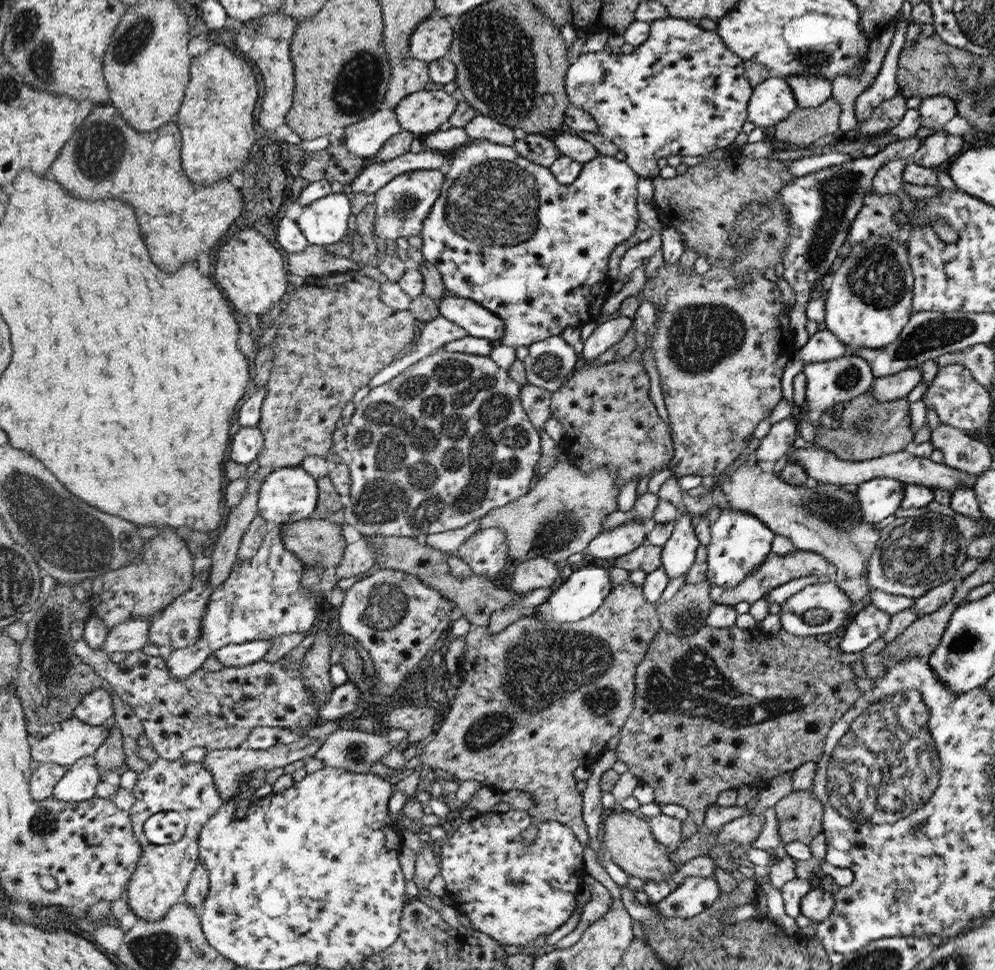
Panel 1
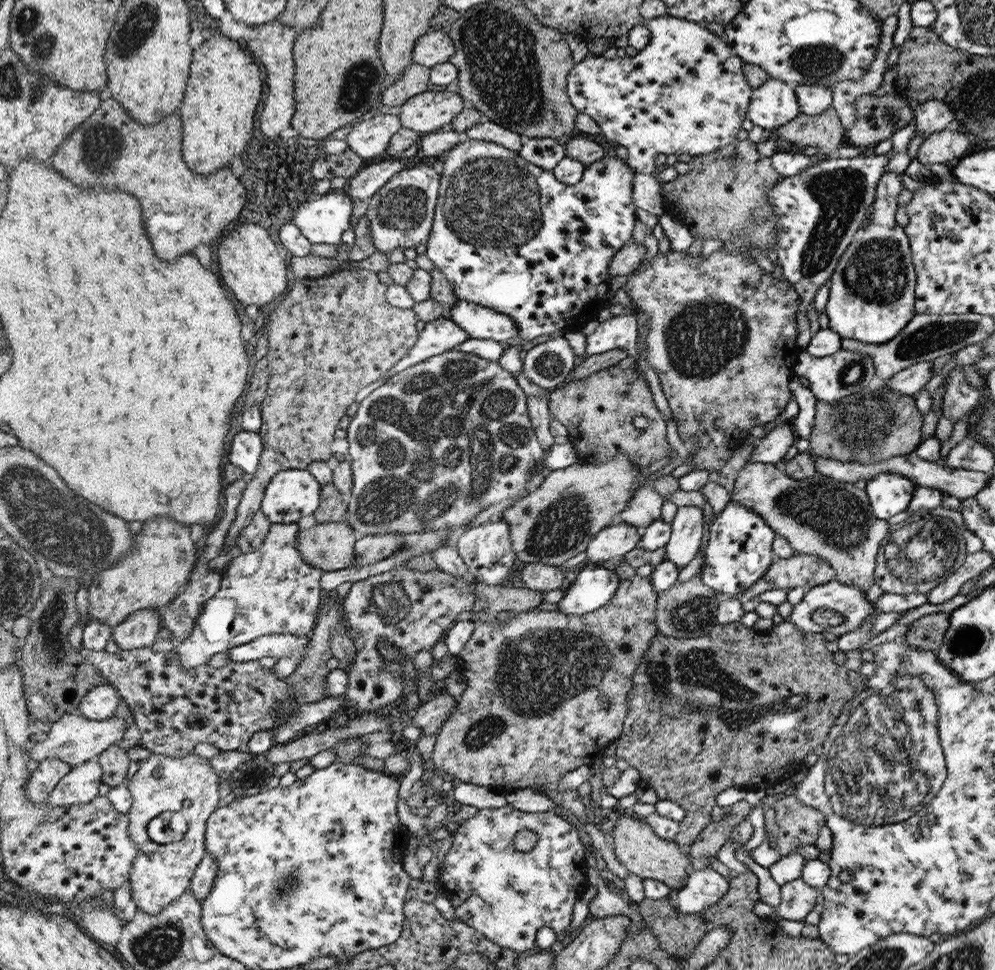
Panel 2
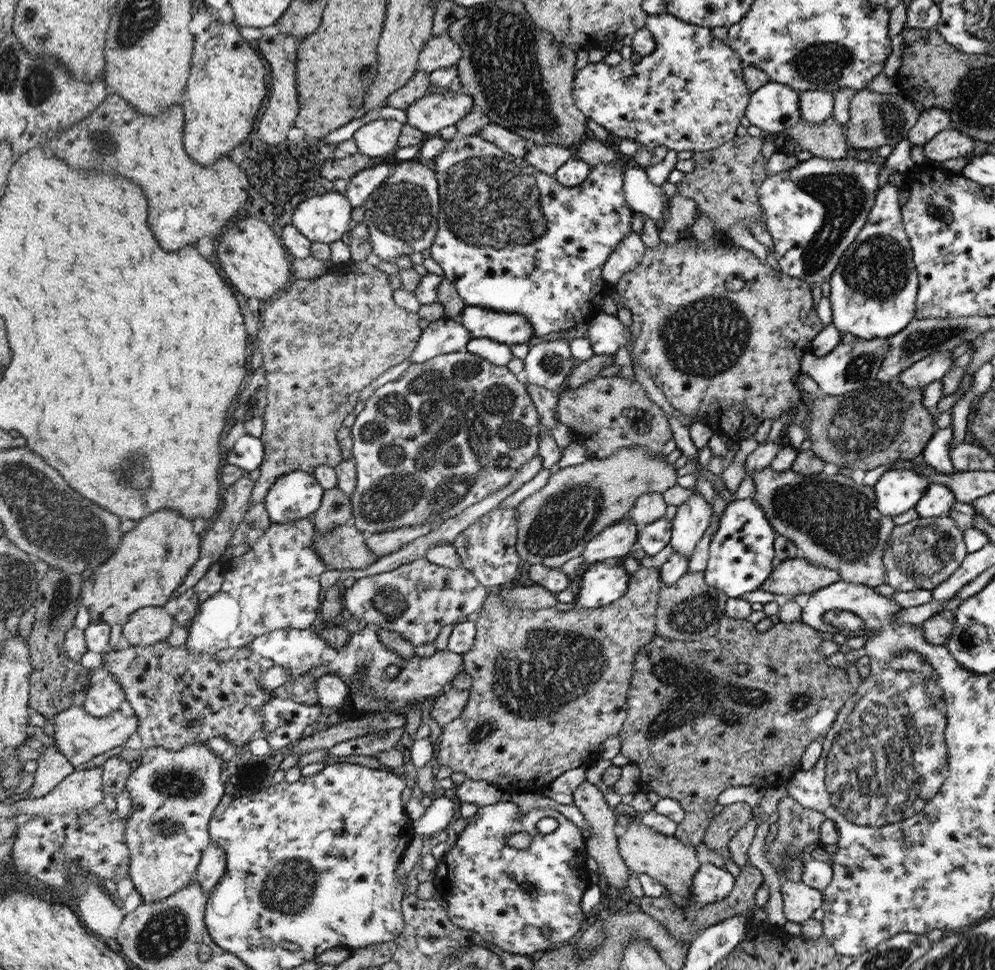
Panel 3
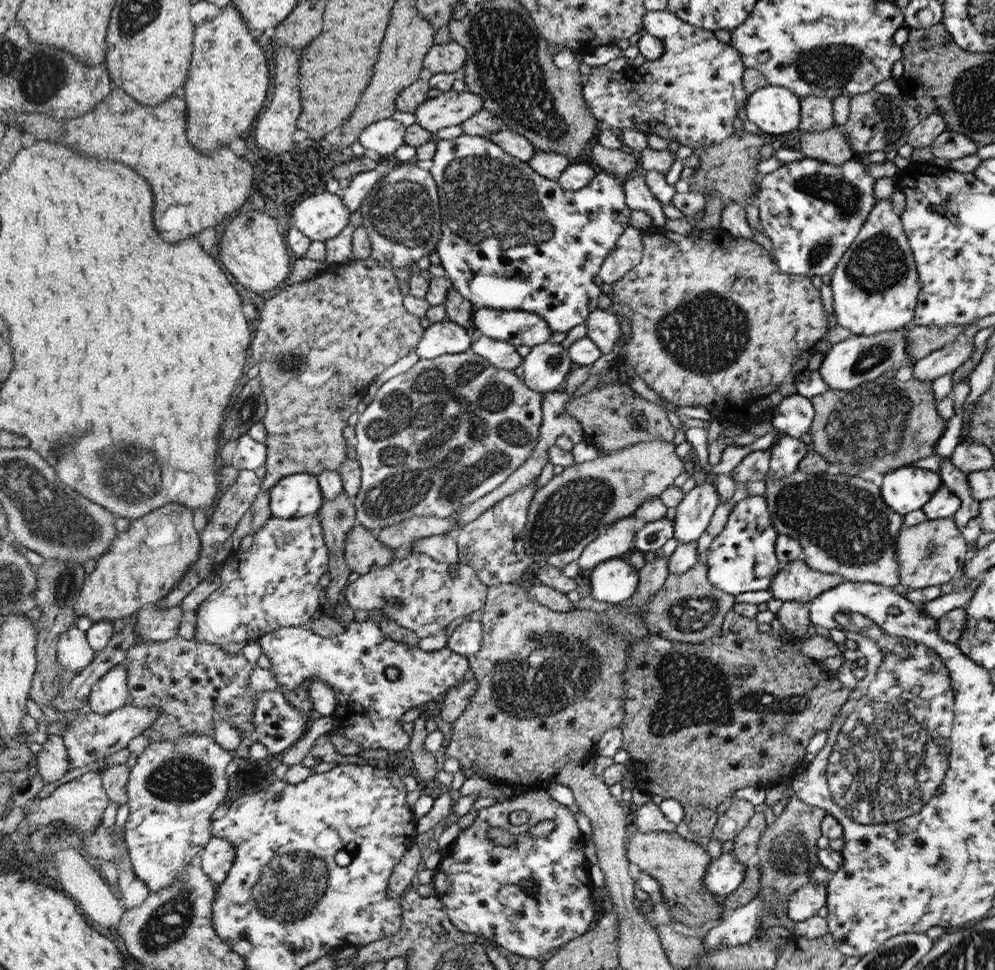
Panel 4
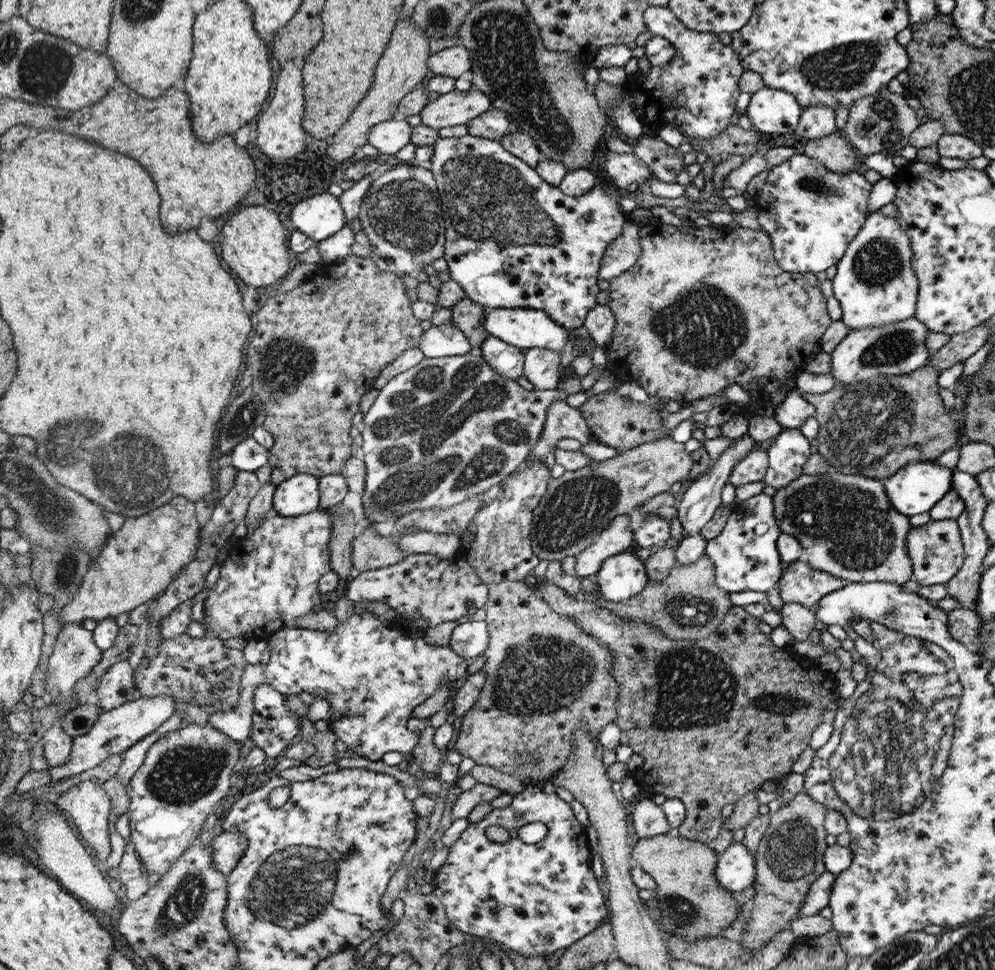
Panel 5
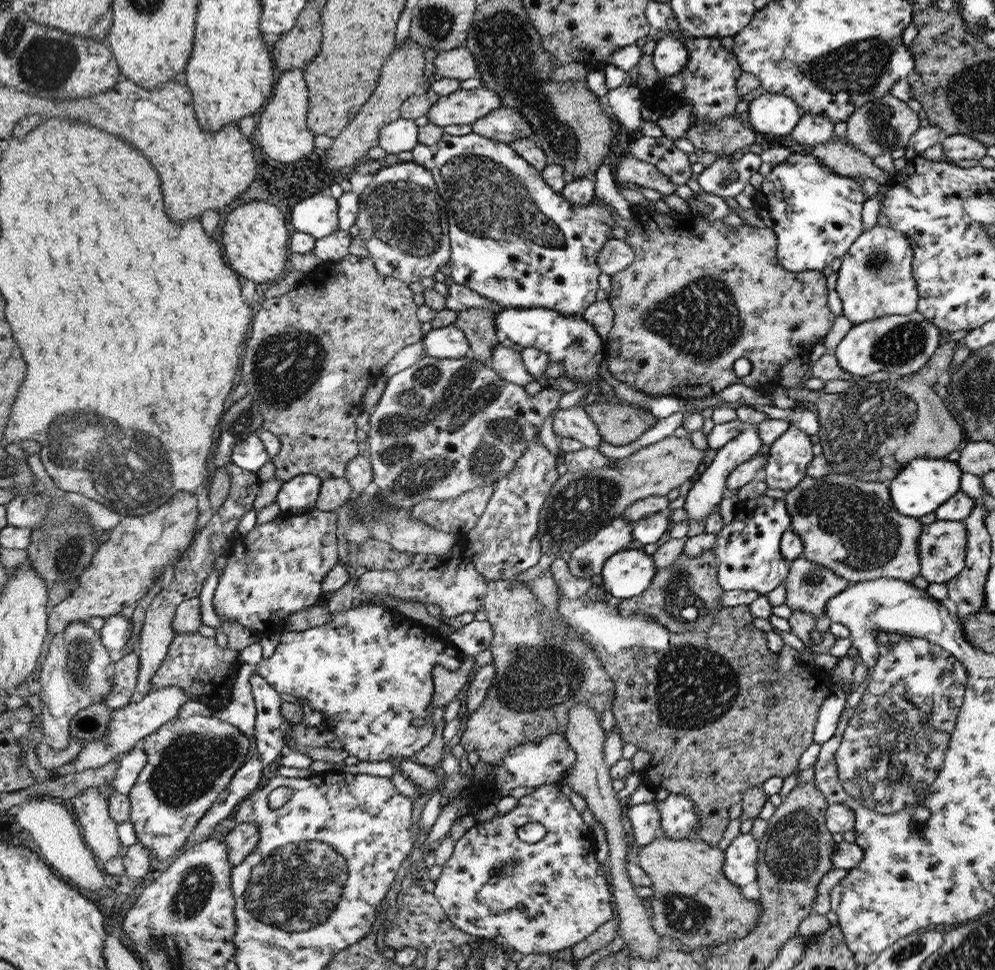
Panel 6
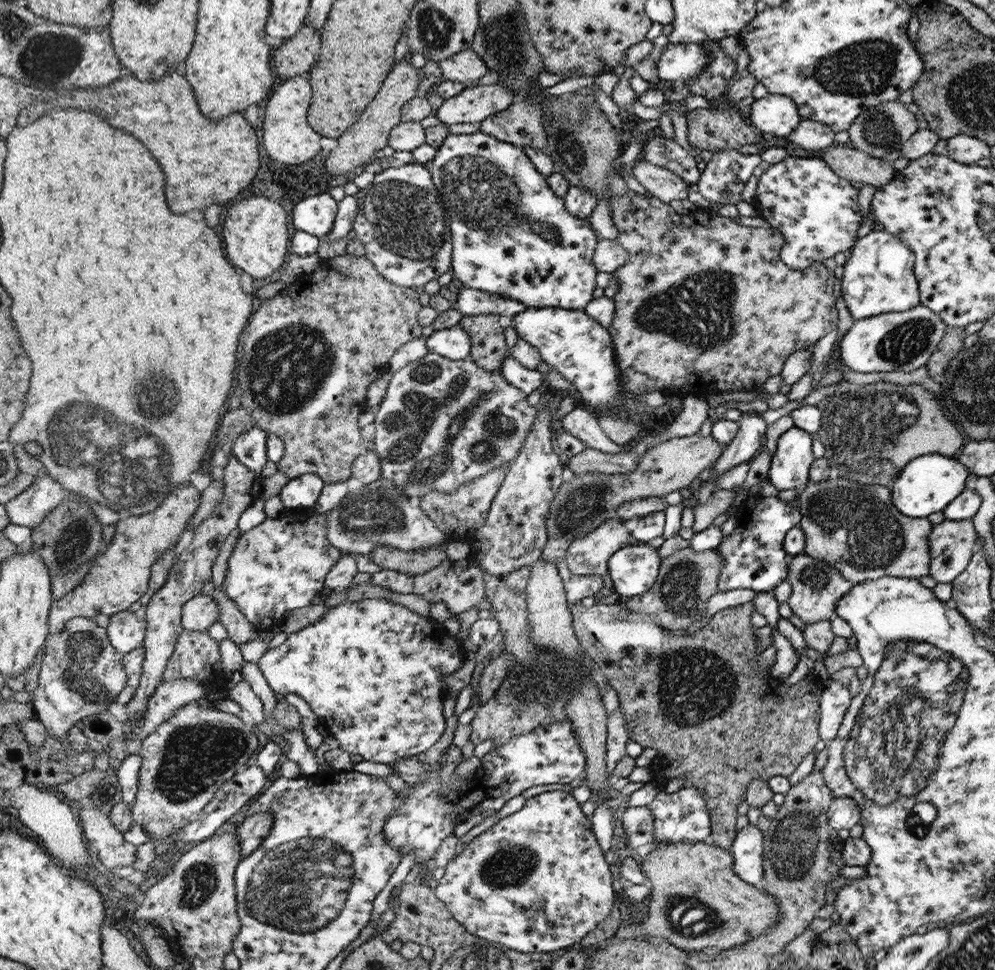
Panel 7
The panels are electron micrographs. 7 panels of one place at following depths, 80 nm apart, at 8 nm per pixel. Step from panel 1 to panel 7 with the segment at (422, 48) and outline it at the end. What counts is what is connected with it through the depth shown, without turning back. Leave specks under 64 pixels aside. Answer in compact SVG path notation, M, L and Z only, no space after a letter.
M471 48L450 55L450 58L442 60L439 65L446 81L459 82L466 86L474 85L490 72L484 61Z

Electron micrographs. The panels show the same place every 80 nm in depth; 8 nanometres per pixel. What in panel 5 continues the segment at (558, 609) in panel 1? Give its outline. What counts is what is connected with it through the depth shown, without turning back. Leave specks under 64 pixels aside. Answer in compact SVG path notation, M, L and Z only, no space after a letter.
M620 553L605 561L596 576L605 600L620 603L636 596L649 582L648 569L634 553Z

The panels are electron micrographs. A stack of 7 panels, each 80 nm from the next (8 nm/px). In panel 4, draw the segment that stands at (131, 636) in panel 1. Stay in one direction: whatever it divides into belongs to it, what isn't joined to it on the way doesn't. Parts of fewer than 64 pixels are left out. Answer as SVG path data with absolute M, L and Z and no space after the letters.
M182 607L160 610L148 608L138 612L138 622L134 626L137 640L163 641L176 636L178 626L186 618Z

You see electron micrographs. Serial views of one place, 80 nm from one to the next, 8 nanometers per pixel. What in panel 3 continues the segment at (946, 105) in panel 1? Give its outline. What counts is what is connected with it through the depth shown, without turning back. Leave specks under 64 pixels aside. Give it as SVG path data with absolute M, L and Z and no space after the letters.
M930 107L929 110L923 110L916 121L916 124L910 128L907 136L908 142L912 146L924 146L940 132L951 127L951 116L944 112L940 107Z

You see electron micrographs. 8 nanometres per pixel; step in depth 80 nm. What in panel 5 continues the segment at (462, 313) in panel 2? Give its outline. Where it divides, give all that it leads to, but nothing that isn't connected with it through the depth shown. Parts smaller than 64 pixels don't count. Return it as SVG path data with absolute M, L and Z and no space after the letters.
M521 308L486 310L484 325L490 335L517 346L519 349L549 348L560 354L564 350L570 331L563 326L558 326L543 310Z

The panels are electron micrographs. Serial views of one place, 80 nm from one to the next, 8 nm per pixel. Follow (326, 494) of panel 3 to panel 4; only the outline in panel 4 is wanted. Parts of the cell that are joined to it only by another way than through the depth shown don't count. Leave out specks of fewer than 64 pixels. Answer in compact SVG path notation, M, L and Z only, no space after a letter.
M346 493L338 498L323 502L317 513L322 520L326 546L329 548L329 574L331 583L327 586L327 600L337 602L338 597L349 584L348 576L351 570L347 567L344 558L346 533L357 525L355 508L348 502Z

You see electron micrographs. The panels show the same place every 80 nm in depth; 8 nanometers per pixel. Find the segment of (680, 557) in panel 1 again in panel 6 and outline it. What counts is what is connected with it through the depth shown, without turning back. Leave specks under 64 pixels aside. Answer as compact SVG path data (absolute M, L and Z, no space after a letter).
M749 424L747 427L736 437L734 440L727 442L726 445L717 450L715 458L712 463L702 473L700 479L692 484L688 496L686 496L686 504L684 504L684 510L688 512L688 519L690 521L702 521L706 519L712 511L716 511L718 504L722 500L722 496L726 492L726 481L732 475L732 472L736 470L739 464L745 463L748 459L752 459L753 456L760 450L762 439L756 430L755 424Z

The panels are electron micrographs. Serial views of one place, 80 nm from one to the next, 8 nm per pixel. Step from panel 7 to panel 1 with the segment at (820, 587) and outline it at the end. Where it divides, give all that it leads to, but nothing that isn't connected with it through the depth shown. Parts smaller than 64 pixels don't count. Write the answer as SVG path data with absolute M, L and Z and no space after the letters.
M797 550L788 556L778 556L776 554L768 554L766 562L756 568L755 571L748 573L743 581L732 588L714 587L709 590L713 602L720 604L736 605L738 602L753 603L762 599L773 588L781 587L783 584L790 583L794 579L801 579L802 576L821 576L823 580L835 578L838 572L837 567L832 562L826 560L816 552L806 550Z

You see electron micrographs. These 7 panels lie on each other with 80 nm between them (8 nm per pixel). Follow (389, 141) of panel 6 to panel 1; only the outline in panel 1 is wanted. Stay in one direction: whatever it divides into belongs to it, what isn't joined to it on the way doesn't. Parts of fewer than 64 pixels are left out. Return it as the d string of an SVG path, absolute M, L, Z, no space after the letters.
M393 108L378 109L360 122L348 125L344 129L343 144L351 153L356 156L362 156L363 159L370 159L382 146L394 135L400 133L402 127L398 122L396 113Z

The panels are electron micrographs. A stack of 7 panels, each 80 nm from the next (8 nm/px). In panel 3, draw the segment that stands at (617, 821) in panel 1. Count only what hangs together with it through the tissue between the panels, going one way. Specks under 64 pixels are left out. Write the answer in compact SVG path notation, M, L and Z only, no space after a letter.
M632 820L628 826L620 830L617 843L620 856L629 870L654 877L654 880L665 885L667 896L673 897L683 911L690 910L694 898L694 876L702 865L696 855L696 847L678 840L674 835L666 836L657 829L642 824L640 820Z

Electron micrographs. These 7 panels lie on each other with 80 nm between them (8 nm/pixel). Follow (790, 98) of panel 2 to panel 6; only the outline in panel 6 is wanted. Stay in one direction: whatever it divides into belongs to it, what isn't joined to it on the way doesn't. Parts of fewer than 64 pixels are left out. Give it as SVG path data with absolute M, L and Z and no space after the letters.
M763 91L749 102L748 124L755 132L788 136L801 120L801 109L793 97Z

